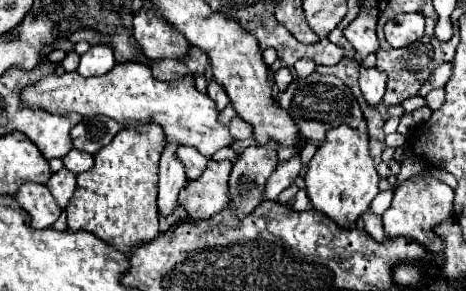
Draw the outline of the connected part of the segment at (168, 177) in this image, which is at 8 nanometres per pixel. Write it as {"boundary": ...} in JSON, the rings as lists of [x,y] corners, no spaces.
{"boundary":[[[165,145],[165,151],[161,155],[159,165],[159,195],[157,195],[157,207],[159,207],[159,219],[169,217],[177,207],[177,193],[187,183],[185,171],[181,171],[181,163],[173,159],[173,151],[177,145]]]}

